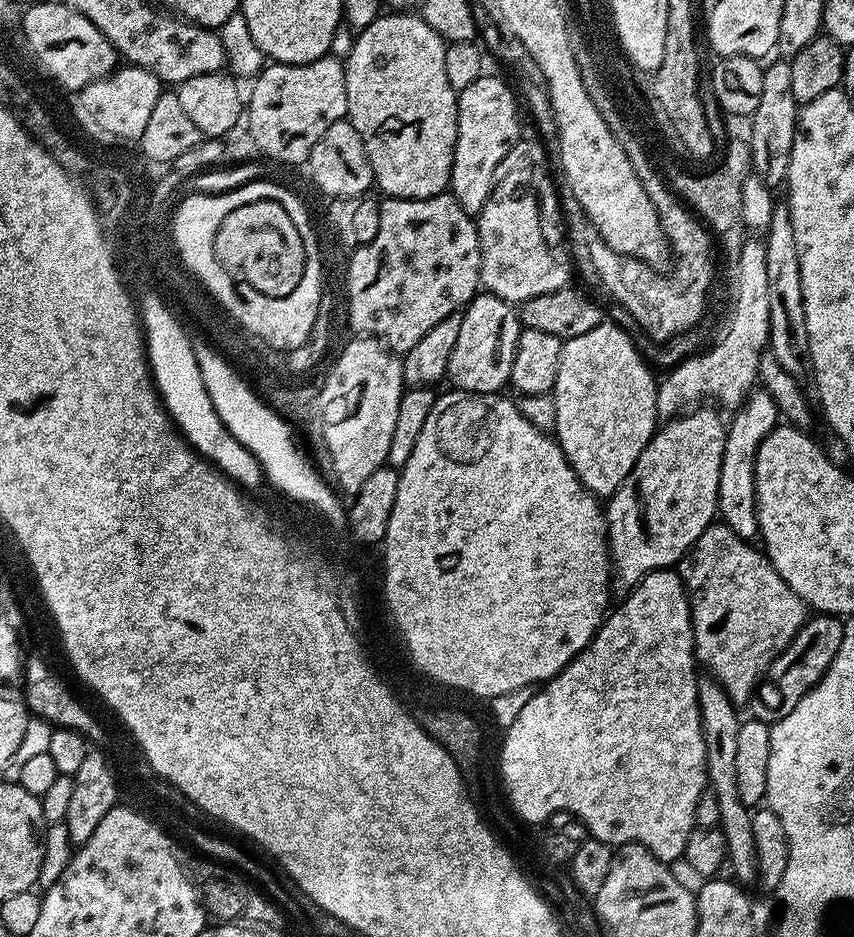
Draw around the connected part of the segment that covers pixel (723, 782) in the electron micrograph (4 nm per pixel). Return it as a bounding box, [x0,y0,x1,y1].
[698,678,760,885]

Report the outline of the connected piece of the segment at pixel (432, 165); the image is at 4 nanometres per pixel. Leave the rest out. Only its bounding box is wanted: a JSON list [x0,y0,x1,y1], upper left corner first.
[344,14,458,200]

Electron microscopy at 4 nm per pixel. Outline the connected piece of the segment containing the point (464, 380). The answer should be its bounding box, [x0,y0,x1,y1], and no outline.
[447,294,522,393]

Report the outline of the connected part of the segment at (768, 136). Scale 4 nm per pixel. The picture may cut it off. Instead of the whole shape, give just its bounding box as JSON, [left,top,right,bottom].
[748,61,798,188]

